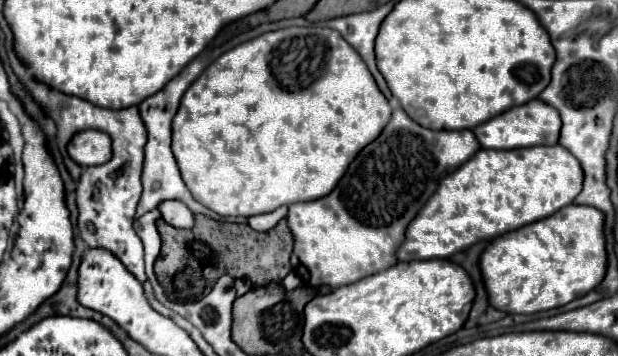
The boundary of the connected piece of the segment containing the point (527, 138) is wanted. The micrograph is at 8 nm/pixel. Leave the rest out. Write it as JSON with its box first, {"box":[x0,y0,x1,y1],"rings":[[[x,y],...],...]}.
{"box":[473,99,561,149],"rings":[[[533,99],[521,107],[513,107],[513,111],[505,111],[497,115],[497,119],[489,119],[489,123],[481,123],[473,129],[477,141],[485,149],[519,149],[529,145],[555,145],[561,131],[559,111],[541,99]]]}

